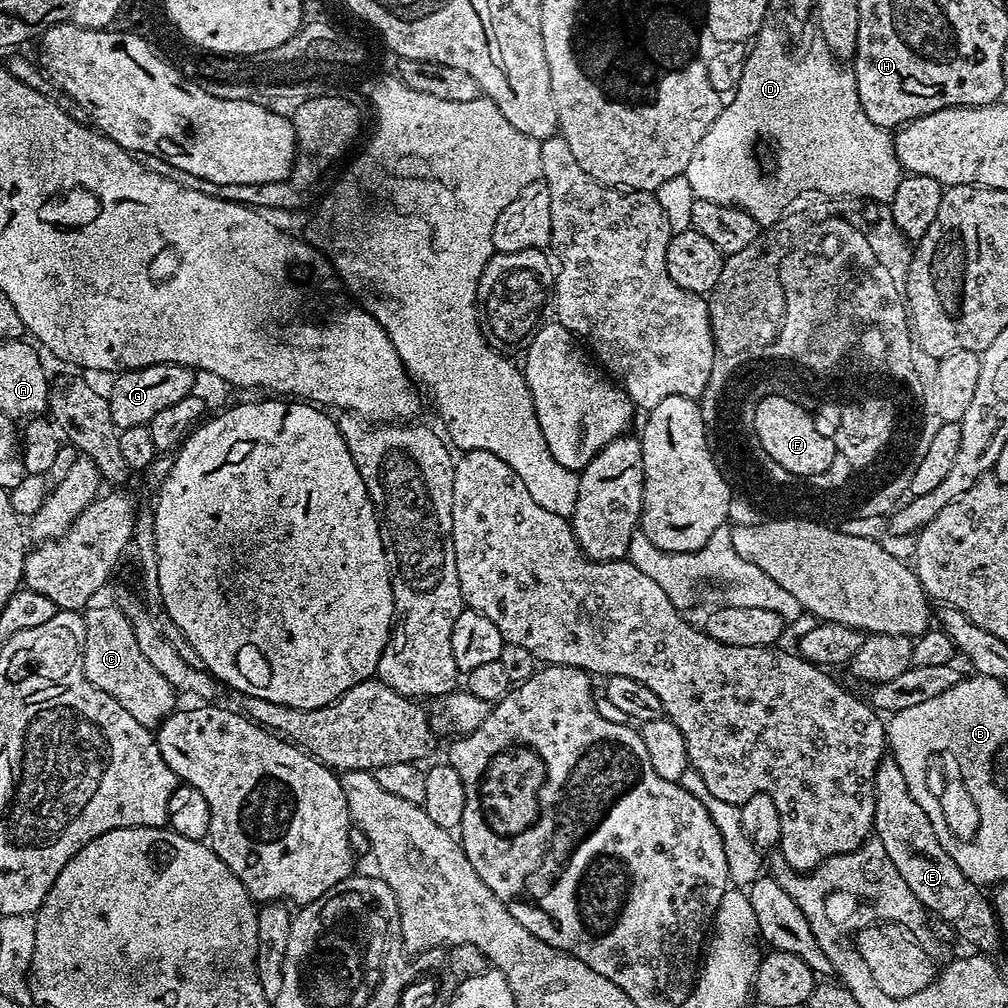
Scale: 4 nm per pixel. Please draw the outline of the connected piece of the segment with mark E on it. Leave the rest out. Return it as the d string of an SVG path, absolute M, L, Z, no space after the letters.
M890 754L885 755L874 774L872 826L874 836L882 842L903 881L910 886L911 893L922 906L935 919L950 922L956 931L957 941L965 940L970 947L981 948L984 951L981 953L992 954L988 952L999 946L1002 933L989 897L983 896L977 884L958 870L958 862L942 850L942 842L938 842L938 834L934 834L934 826L930 826L926 810L914 802L914 794L910 794L910 786L906 786L906 777L902 770L898 770L898 762Z

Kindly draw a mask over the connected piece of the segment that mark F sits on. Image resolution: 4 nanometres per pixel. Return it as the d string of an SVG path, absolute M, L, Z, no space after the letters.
M780 399L765 400L757 412L757 431L760 431L762 448L775 462L783 464L785 470L790 470L793 474L820 474L830 466L837 450L833 437L823 430L825 431L818 423L817 417L798 403L789 404L787 400Z

